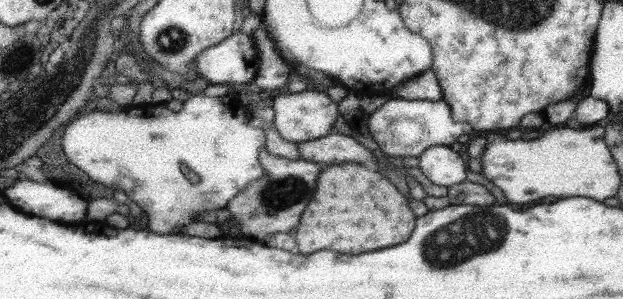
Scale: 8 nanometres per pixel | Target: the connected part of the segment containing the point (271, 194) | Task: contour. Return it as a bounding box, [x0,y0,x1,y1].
[225,145,320,241]

